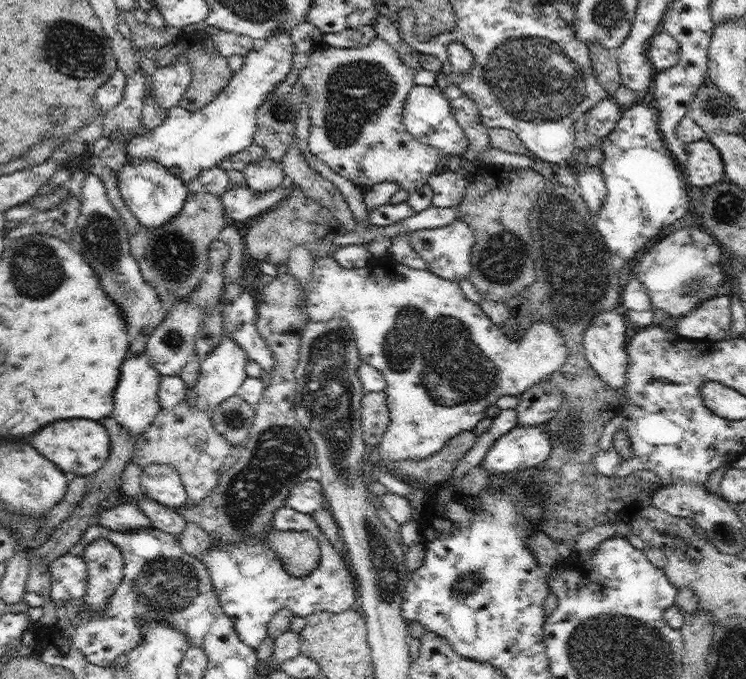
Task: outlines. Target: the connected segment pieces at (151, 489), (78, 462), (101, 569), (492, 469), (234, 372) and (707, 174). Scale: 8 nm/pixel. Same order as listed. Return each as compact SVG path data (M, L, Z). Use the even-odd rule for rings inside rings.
M172 464L146 465L140 473L140 484L150 499L167 507L182 507L189 501L180 475Z
M70 418L62 422L50 422L50 426L44 426L38 430L38 434L32 434L32 446L69 476L89 476L106 463L110 456L111 438L104 421Z
M99 539L84 548L84 560L88 563L84 608L102 613L124 574L122 552L108 540Z
M516 425L494 441L482 459L482 468L494 476L526 471L544 462L552 452L546 426Z
M223 336L218 346L211 350L211 353L201 361L198 381L188 394L189 402L202 411L212 412L222 402L237 395L242 383L244 383L244 379L247 377L245 368L248 360L246 351L236 341L228 336Z
M708 138L686 144L684 172L688 185L698 187L710 186L726 177L719 150Z

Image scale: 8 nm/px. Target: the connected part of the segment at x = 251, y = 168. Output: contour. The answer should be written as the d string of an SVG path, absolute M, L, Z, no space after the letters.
M270 157L254 159L244 167L244 178L247 186L254 191L269 191L281 186L284 180L284 169L280 161Z

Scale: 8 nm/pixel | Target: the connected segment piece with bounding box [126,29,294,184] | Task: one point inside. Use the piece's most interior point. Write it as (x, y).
(187, 143)

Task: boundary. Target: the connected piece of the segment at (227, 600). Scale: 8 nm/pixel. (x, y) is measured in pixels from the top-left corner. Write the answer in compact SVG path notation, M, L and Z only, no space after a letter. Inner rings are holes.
M285 505L274 511L272 528L297 532L304 529L318 542L321 559L310 575L291 576L283 568L282 560L268 545L271 542L269 532L263 539L249 538L239 544L212 546L201 560L210 572L210 580L223 611L234 621L238 637L254 649L266 638L272 616L282 608L292 610L294 616L306 617L322 611L338 614L356 607L358 603L354 576L346 556L338 554L334 545L322 535L321 528L314 524L311 514L298 512Z

